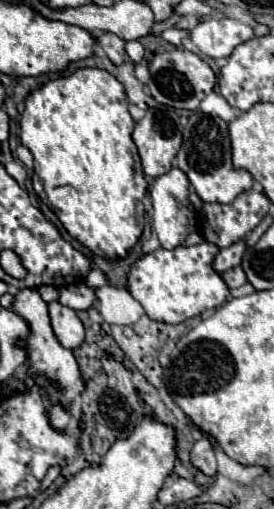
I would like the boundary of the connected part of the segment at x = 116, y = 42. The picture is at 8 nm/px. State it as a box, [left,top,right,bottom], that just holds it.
[95,32,125,64]

